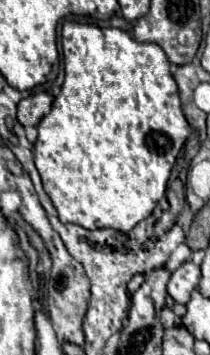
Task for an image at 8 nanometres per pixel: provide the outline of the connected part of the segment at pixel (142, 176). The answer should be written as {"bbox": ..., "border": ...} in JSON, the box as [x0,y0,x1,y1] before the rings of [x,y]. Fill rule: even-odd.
{"bbox":[34,22,192,232],"border":[[[64,22],[62,54],[66,70],[62,92],[54,98],[50,114],[40,120],[38,140],[34,144],[34,162],[44,190],[62,222],[88,230],[114,228],[128,232],[140,220],[148,218],[166,194],[170,170],[192,132],[182,114],[178,86],[170,74],[168,58],[160,46],[136,42],[120,28],[98,28],[80,22]]]}

